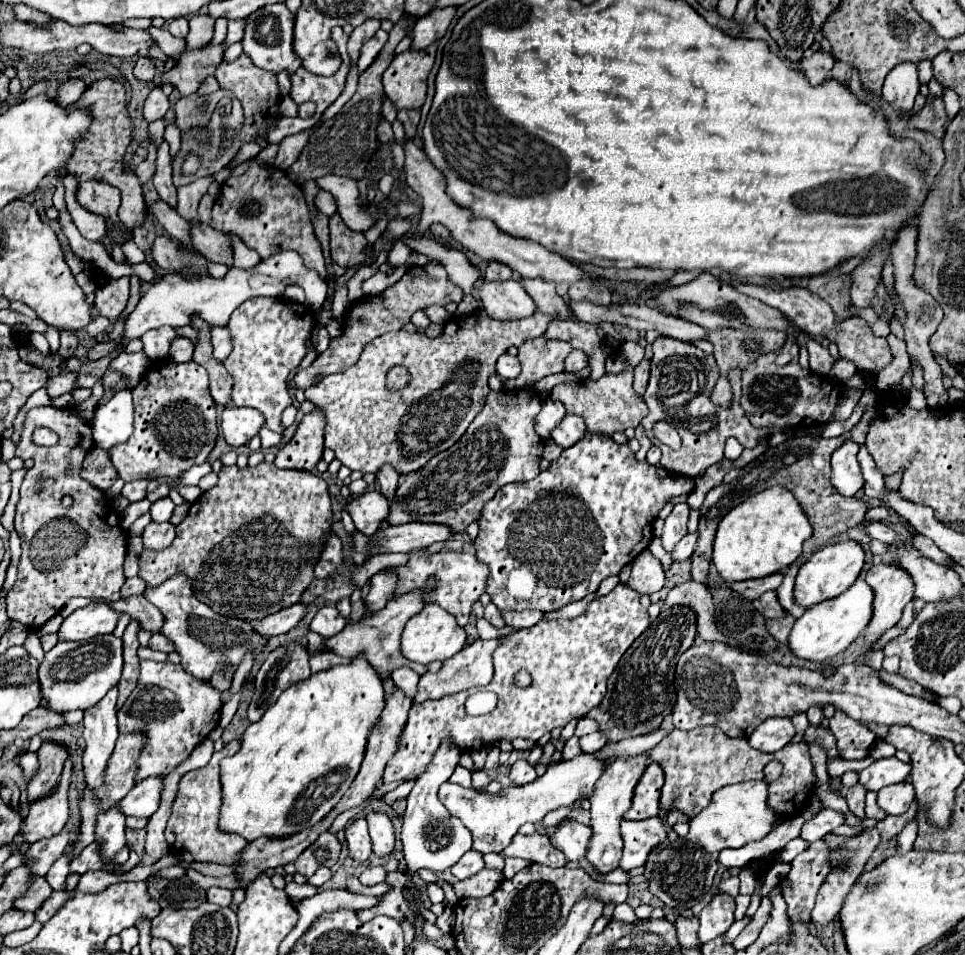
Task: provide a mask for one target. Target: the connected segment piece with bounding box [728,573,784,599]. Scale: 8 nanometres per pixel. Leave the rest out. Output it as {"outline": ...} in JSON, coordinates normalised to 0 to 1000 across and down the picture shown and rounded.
{"outline":[[[800,600],[800,602],[788,604],[788,606],[754,610],[754,615],[759,615],[765,621],[769,621],[773,627],[785,627],[785,623],[790,623],[790,621],[794,621],[798,617],[806,617],[810,606],[812,606],[812,600]]]}

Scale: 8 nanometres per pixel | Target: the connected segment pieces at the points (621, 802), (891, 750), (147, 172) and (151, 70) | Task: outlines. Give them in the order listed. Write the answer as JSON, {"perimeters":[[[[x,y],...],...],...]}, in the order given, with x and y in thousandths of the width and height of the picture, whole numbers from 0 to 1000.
{"perimeters":[[[[665,788],[659,793],[640,793],[640,795],[636,795],[636,799],[632,797],[632,803],[628,803],[628,807],[624,809],[624,814],[618,820],[616,832],[611,835],[611,841],[613,841],[613,847],[611,847],[611,851],[613,851],[613,879],[611,879],[607,899],[622,914],[630,914],[630,912],[640,908],[640,902],[645,895],[645,876],[642,876],[640,864],[645,860],[647,849],[655,841],[657,826],[672,803],[672,795],[674,795],[674,791]]],[[[908,774],[908,776],[906,776],[906,782],[902,784],[902,793],[906,793],[906,795],[926,793],[926,788],[928,788],[928,782],[922,780],[922,778],[918,778],[916,774]]],[[[158,149],[155,151],[155,160],[153,160],[153,164],[151,164],[147,171],[143,171],[143,177],[141,177],[143,187],[145,187],[147,192],[151,192],[151,190],[158,187],[158,183],[160,183],[160,166],[162,166],[162,154]]],[[[145,60],[139,68],[139,79],[141,83],[145,85],[158,85],[160,83],[160,76],[162,76],[162,68],[155,60]]]]}

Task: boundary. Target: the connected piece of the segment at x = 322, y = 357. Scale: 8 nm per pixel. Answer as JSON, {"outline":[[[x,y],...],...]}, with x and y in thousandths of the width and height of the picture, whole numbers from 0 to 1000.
{"outline":[[[444,275],[439,280],[427,280],[419,286],[419,290],[408,296],[406,301],[402,301],[400,305],[396,305],[394,309],[379,309],[367,317],[361,319],[356,332],[354,332],[354,349],[352,353],[348,355],[342,355],[342,363],[332,370],[325,380],[315,386],[315,388],[309,388],[307,395],[305,395],[305,401],[309,407],[317,409],[319,405],[327,403],[327,397],[330,395],[338,395],[342,391],[350,391],[350,388],[356,388],[365,382],[369,382],[375,365],[379,359],[383,359],[388,353],[396,351],[396,349],[402,349],[402,347],[412,347],[417,345],[419,340],[425,338],[425,332],[431,328],[431,326],[437,326],[446,319],[464,319],[468,315],[477,317],[479,315],[479,303],[470,296],[466,296],[464,292],[464,286],[458,277],[454,275]]]}

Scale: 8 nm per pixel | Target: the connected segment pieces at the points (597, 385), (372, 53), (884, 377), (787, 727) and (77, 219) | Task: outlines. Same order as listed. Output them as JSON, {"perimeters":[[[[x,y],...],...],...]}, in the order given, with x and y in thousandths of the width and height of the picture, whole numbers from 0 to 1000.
{"perimeters":[[[[645,388],[640,393],[626,393],[620,399],[607,397],[601,401],[582,401],[576,403],[570,412],[570,418],[587,424],[589,432],[601,435],[611,453],[634,455],[638,451],[649,451],[651,447],[661,447],[663,439],[672,432],[669,422],[655,407],[655,388]]],[[[394,30],[385,41],[381,41],[377,47],[375,47],[375,53],[373,53],[373,62],[371,62],[371,74],[379,74],[383,70],[383,66],[388,64],[388,60],[392,58],[392,53],[398,49],[398,45],[402,43],[402,35],[398,30]]],[[[922,349],[918,355],[920,355],[920,359],[922,359],[926,378],[924,378],[918,386],[914,386],[914,388],[910,391],[910,397],[908,397],[910,407],[920,407],[920,405],[933,403],[935,393],[941,388],[941,370],[939,370],[939,363],[937,363],[937,361],[931,361],[931,359],[937,359],[937,357],[931,355],[931,353],[926,353],[924,349]]],[[[800,751],[783,761],[777,770],[777,780],[790,788],[804,788],[815,782],[823,770],[825,765],[817,751]]],[[[68,183],[65,192],[67,195],[68,217],[70,217],[70,223],[75,225],[77,236],[81,238],[85,248],[95,250],[95,252],[104,252],[110,244],[110,231],[104,225],[95,225],[93,221],[83,217],[83,213],[77,206],[81,194],[81,187],[77,183]]]]}

